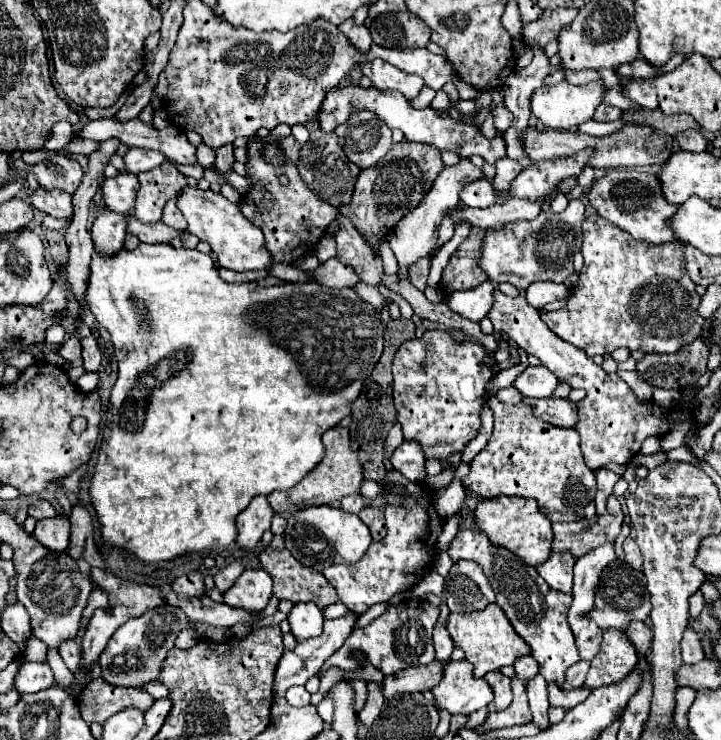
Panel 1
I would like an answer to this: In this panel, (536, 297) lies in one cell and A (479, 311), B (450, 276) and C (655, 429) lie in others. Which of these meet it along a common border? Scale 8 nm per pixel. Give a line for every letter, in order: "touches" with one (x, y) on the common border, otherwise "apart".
A: apart
B: apart
C: touches (531, 305)

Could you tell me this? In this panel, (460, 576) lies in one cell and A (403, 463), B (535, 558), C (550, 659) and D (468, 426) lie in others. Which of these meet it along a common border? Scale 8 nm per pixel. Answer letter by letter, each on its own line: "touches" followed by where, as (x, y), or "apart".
A: apart
B: apart
C: touches (484, 572)
D: apart

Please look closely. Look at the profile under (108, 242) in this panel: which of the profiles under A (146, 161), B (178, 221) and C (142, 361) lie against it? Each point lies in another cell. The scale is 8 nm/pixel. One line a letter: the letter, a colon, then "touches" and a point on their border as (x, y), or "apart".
A: apart
B: apart
C: touches (109, 257)

